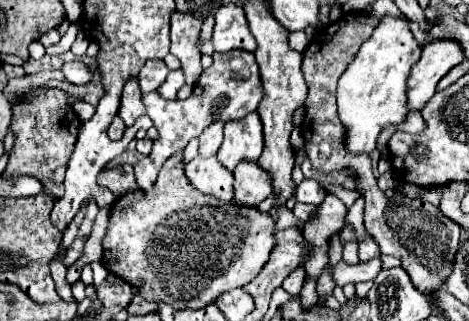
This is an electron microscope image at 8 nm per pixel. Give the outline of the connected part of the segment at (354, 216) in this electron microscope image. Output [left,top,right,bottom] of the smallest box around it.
[345,197,368,242]

